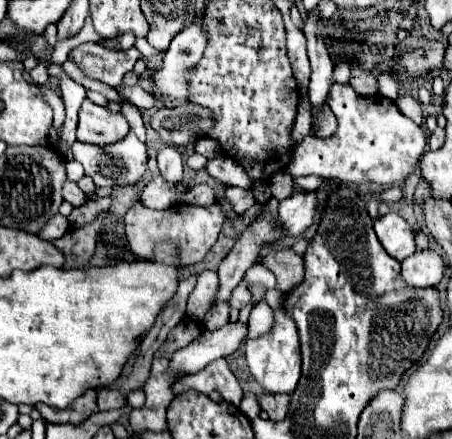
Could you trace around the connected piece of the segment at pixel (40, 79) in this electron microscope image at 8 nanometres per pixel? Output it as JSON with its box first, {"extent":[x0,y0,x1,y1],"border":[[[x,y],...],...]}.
{"extent":[30,61,50,85],"border":[[[50,61],[38,63],[38,65],[30,71],[30,77],[32,77],[32,81],[34,81],[36,85],[44,85],[44,83],[48,81],[48,65],[50,65]]]}

